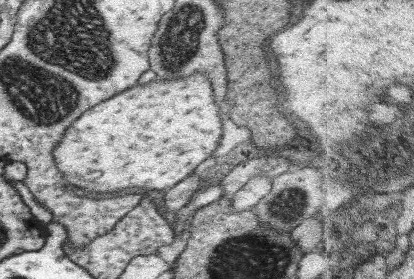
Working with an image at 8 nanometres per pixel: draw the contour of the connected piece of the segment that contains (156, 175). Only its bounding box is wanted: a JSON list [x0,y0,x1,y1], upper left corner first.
[51,74,223,194]

